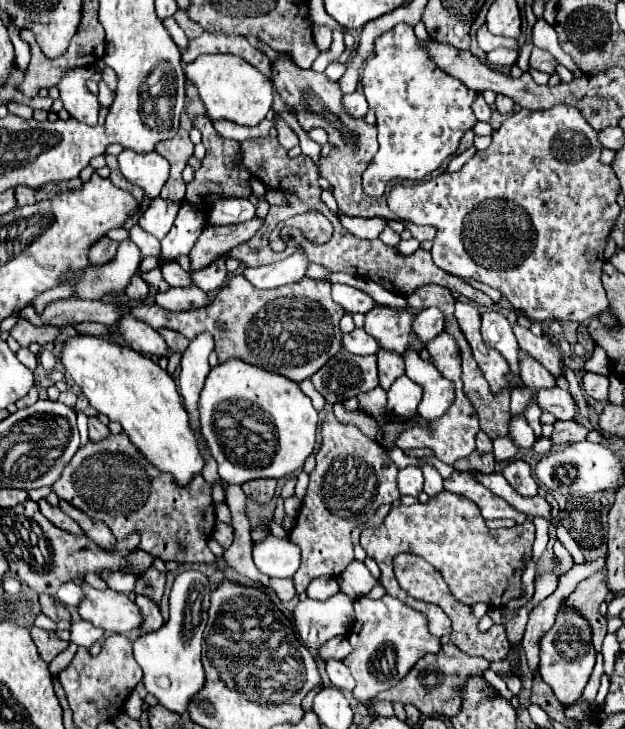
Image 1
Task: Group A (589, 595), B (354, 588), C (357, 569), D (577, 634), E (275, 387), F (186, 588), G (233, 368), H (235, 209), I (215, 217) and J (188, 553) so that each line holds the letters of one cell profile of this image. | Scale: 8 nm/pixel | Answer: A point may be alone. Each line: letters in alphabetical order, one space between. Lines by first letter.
A
B C
D
E G
F
H I
J

